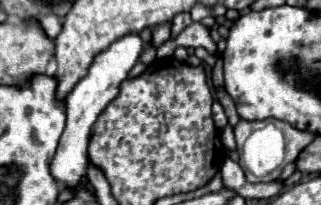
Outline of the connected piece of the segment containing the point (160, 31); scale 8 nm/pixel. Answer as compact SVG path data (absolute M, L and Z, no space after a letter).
M159 24L159 26L155 26L153 28L153 36L151 36L151 42L149 44L145 44L145 48L149 48L149 46L155 46L155 48L159 48L165 40L169 40L171 38L171 24Z

